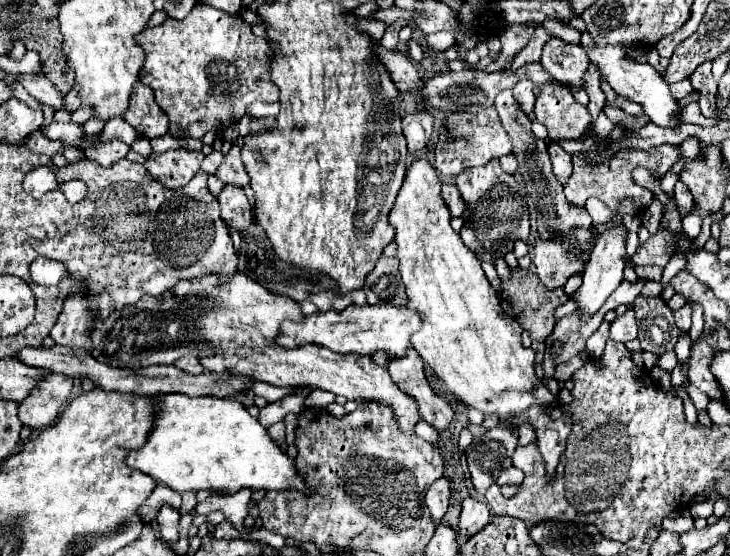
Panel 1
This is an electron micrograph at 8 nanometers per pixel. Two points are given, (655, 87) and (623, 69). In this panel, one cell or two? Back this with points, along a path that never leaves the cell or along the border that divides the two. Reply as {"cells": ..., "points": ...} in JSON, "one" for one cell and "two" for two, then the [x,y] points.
{"cells":"one","points":[[642,70]]}

